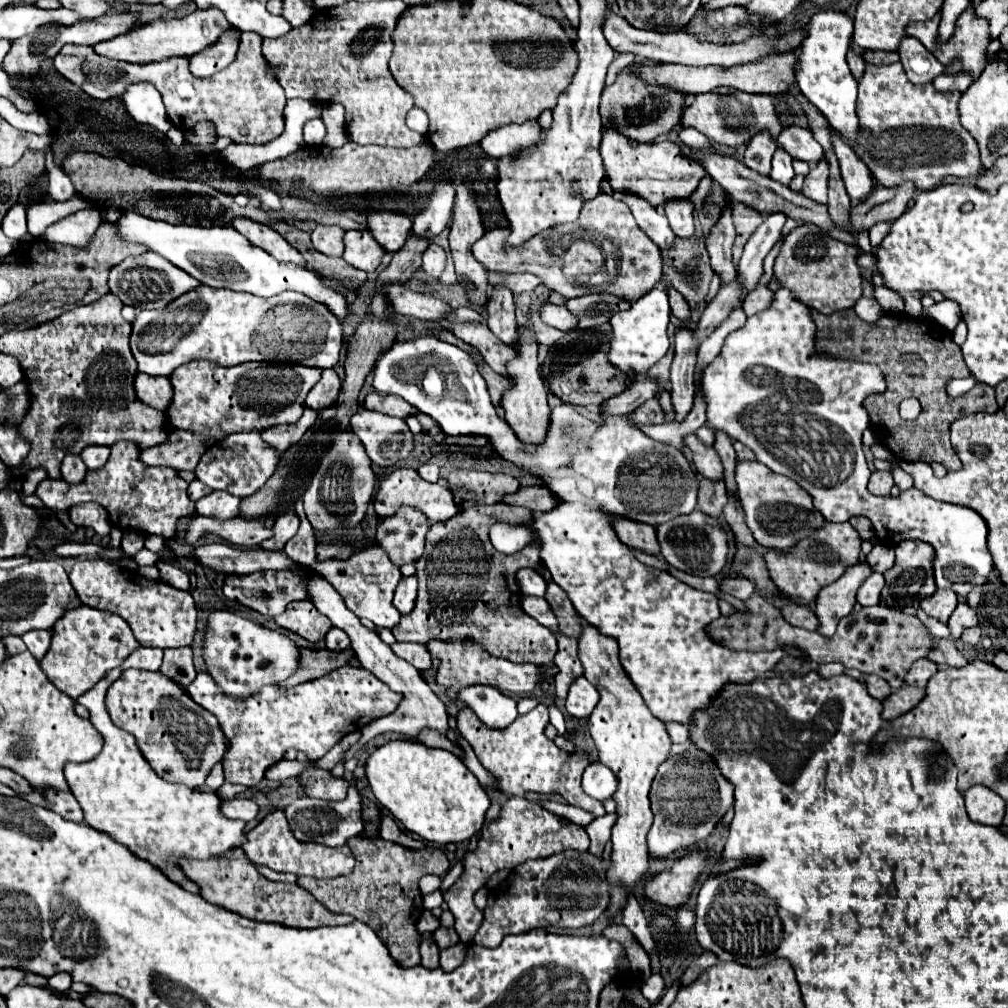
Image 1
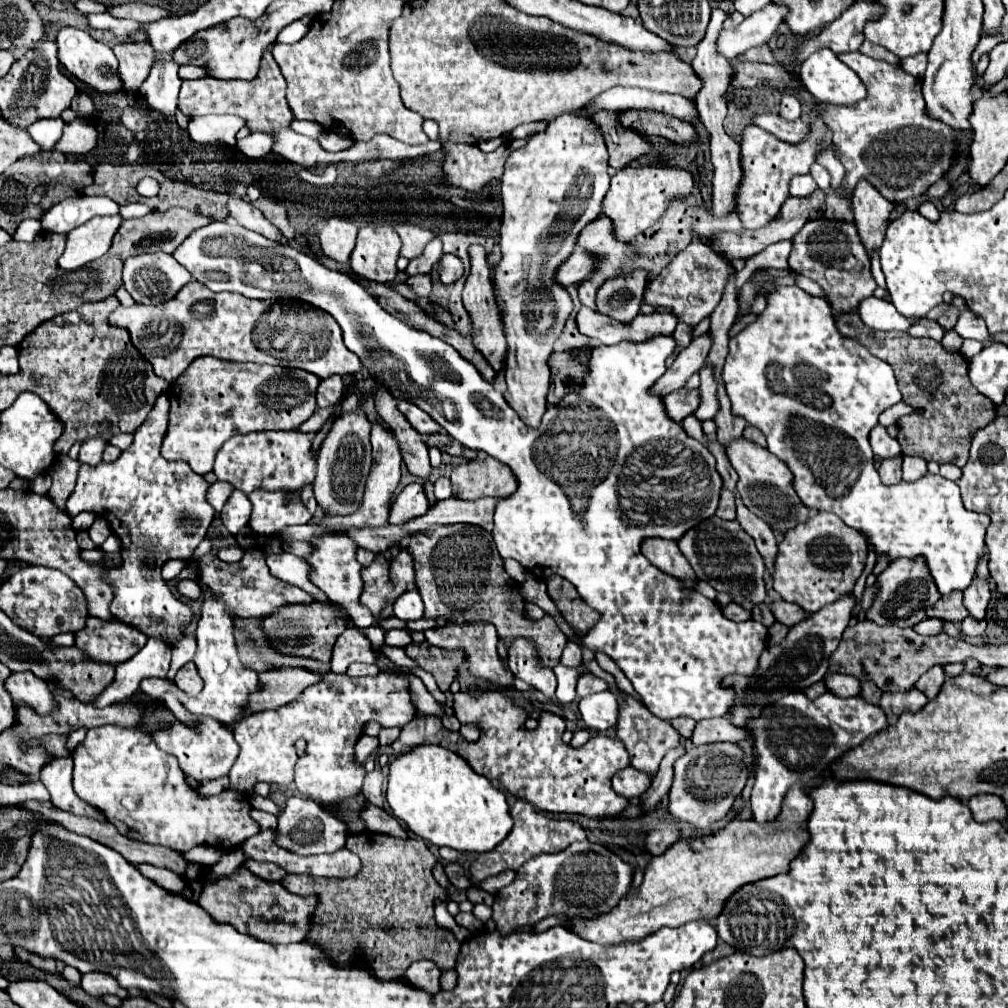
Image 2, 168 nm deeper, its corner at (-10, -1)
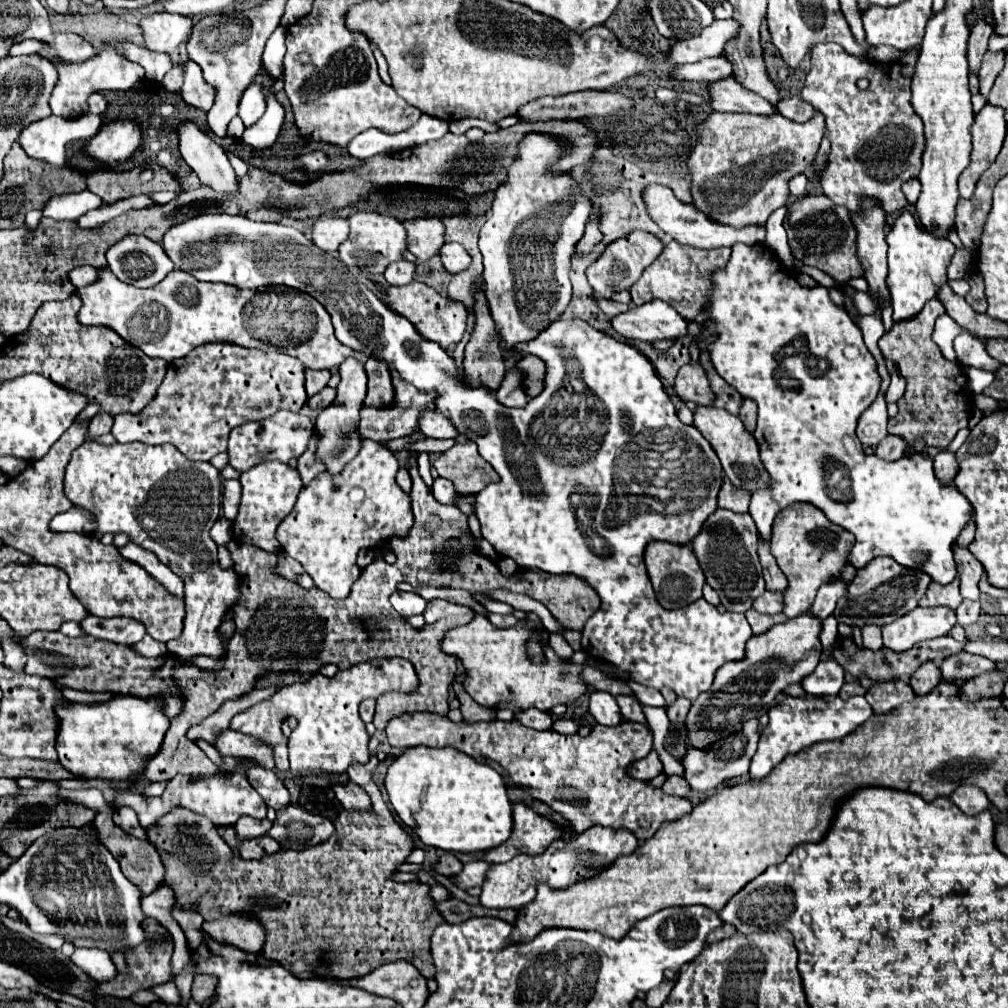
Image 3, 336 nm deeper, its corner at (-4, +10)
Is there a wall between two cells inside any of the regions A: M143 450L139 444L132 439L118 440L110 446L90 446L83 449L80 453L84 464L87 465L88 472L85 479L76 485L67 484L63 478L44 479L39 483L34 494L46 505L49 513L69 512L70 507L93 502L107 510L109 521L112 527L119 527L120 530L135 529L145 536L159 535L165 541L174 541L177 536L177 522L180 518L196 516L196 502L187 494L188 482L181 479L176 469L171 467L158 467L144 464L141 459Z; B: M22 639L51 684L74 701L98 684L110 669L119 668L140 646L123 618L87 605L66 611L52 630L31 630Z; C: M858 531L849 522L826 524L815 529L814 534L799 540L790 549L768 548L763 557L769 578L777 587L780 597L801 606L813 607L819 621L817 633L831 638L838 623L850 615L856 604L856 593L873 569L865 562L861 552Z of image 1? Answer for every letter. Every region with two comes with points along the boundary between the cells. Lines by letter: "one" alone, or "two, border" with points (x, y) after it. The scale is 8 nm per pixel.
A: two, border (110, 446), (109, 455), (105, 463), (99, 468), (88, 470)
B: two, border (52, 630), (50, 646), (42, 656), (40, 663)
C: two, border (863, 560), (851, 564), (840, 577), (827, 584), (817, 594), (813, 606)

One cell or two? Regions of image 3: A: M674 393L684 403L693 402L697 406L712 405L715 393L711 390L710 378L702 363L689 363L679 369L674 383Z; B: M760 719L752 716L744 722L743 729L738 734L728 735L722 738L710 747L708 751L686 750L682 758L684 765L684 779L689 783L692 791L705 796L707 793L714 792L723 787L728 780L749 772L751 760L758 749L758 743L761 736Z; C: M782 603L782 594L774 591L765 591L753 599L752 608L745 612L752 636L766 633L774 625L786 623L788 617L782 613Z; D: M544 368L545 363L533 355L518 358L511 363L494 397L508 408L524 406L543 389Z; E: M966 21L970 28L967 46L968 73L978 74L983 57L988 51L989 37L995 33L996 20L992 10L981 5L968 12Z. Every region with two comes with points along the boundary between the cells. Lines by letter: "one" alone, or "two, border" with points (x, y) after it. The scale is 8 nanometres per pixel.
A: one
B: one
C: two, border (752, 608), (758, 612), (771, 615), (781, 613)
D: two, border (516, 362), (515, 368), (521, 374), (521, 386), (528, 398)
E: two, border (970, 28), (979, 19), (983, 19), (993, 28)

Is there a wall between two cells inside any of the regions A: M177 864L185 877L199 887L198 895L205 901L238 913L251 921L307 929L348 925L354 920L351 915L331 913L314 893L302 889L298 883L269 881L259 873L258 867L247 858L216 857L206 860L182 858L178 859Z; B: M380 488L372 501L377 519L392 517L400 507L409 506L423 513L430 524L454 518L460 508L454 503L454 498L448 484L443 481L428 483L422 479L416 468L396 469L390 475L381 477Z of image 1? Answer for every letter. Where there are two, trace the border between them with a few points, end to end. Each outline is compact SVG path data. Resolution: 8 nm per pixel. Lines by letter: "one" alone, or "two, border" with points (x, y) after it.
A: one
B: one

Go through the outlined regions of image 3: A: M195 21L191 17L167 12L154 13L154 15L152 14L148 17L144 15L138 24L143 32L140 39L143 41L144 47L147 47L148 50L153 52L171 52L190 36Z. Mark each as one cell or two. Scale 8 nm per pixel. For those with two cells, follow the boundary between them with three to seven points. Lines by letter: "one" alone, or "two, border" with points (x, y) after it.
A: one

